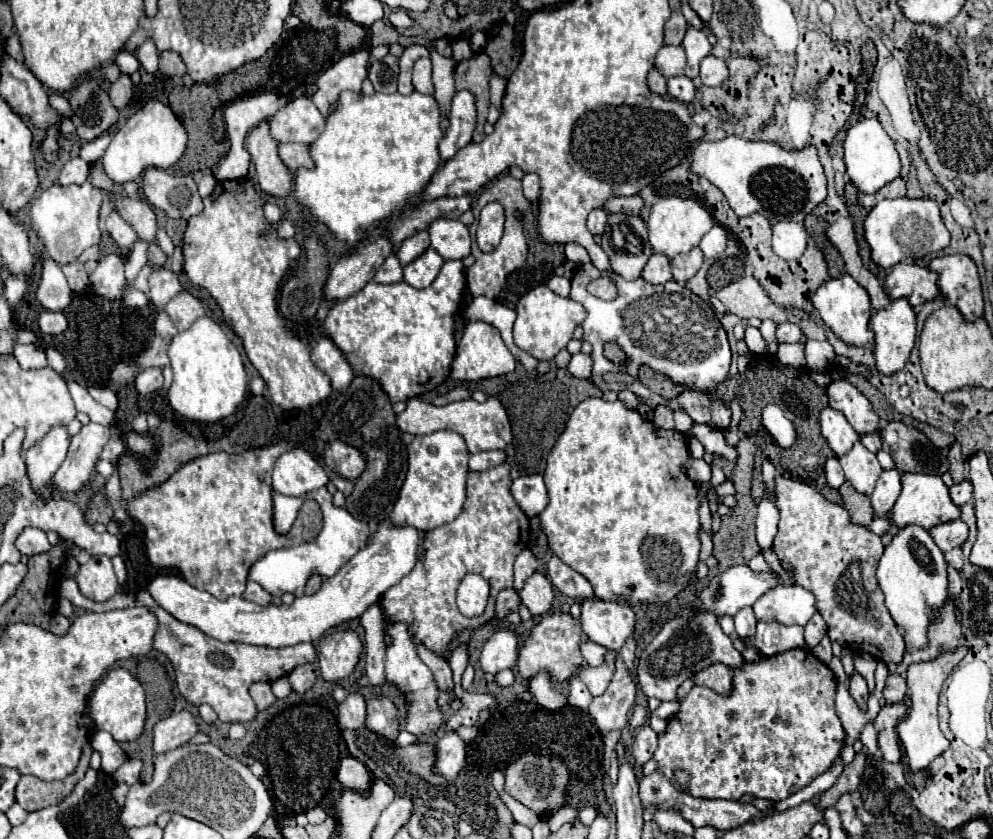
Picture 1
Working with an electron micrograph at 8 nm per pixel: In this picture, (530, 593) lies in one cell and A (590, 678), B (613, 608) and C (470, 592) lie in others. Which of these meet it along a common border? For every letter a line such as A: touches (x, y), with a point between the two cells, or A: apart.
A: apart
B: apart
C: apart

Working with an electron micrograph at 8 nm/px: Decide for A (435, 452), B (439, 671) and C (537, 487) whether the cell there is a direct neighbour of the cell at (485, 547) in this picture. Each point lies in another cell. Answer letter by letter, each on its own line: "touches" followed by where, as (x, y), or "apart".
A: touches (459, 513)
B: touches (427, 647)
C: touches (516, 501)

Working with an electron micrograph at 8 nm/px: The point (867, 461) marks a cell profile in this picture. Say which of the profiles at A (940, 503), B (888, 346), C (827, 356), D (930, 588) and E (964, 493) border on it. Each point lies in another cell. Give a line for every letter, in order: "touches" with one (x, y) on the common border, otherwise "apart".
A: apart
B: apart
C: apart
D: apart
E: apart

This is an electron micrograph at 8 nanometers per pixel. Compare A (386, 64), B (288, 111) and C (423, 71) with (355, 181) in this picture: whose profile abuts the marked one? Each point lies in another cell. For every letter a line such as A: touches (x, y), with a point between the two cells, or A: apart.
A: touches (386, 93)
B: touches (321, 130)
C: touches (423, 93)

